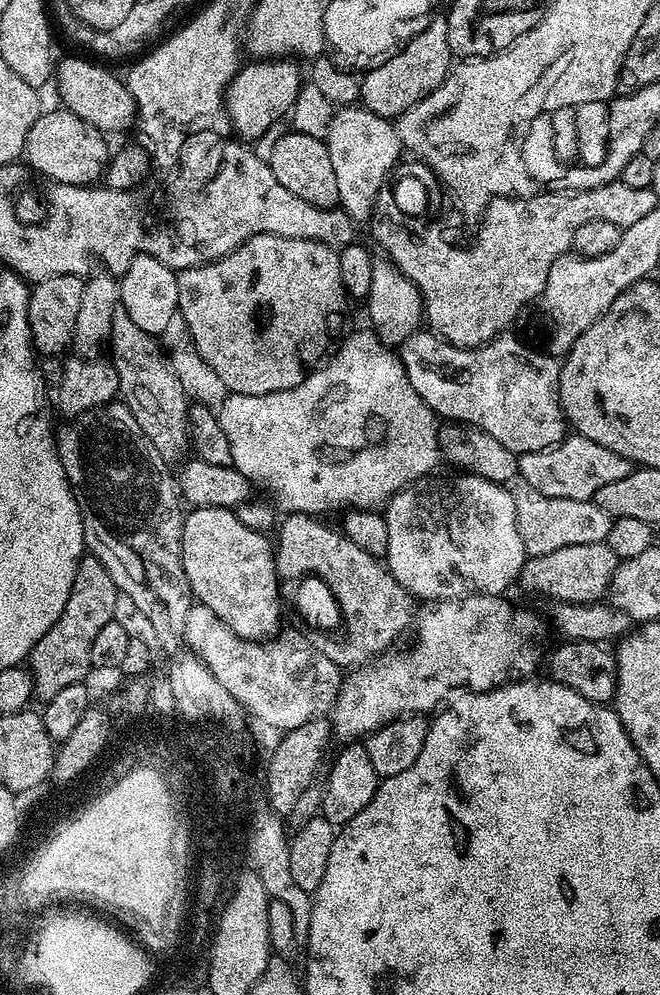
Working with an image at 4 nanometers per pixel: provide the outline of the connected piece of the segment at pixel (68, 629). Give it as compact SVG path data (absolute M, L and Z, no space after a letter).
M86 554L80 559L74 574L74 586L70 586L70 598L66 598L66 610L62 610L62 614L58 614L58 622L38 638L26 661L32 673L35 695L41 696L41 701L47 702L64 687L83 684L89 679L88 672L93 671L90 646L94 646L98 630L113 620L117 591L114 578L110 578L110 570L102 566L98 557Z

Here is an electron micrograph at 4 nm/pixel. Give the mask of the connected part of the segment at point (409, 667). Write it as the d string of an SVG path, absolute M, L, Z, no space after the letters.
M469 594L459 598L433 600L419 609L414 620L416 645L397 656L377 658L359 668L351 669L341 681L339 698L330 713L333 735L350 742L364 737L391 720L413 714L432 714L466 692L489 692L502 688L509 681L533 675L540 652L536 649L536 616L515 608L500 594Z

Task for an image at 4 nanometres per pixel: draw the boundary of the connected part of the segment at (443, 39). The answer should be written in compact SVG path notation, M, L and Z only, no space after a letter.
M433 15L426 30L422 30L414 39L401 48L394 58L382 66L369 68L360 81L360 100L363 107L385 118L398 118L410 106L426 98L452 71L454 57L448 45L447 15Z

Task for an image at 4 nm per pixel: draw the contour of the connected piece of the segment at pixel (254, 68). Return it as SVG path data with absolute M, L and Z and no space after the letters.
M262 58L248 63L241 67L228 84L225 108L233 133L236 132L241 141L255 142L291 111L298 90L302 87L302 79L300 80L300 72L295 65L297 63L290 58Z

